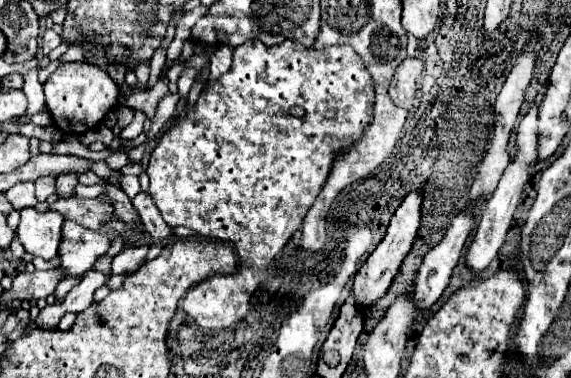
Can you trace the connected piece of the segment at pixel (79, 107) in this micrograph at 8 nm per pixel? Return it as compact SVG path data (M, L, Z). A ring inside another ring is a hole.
M62 63L44 83L44 95L48 111L52 113L56 125L66 133L66 119L70 123L70 131L80 135L86 129L98 125L98 117L106 117L108 111L117 107L119 86L114 85L110 75L88 63Z

